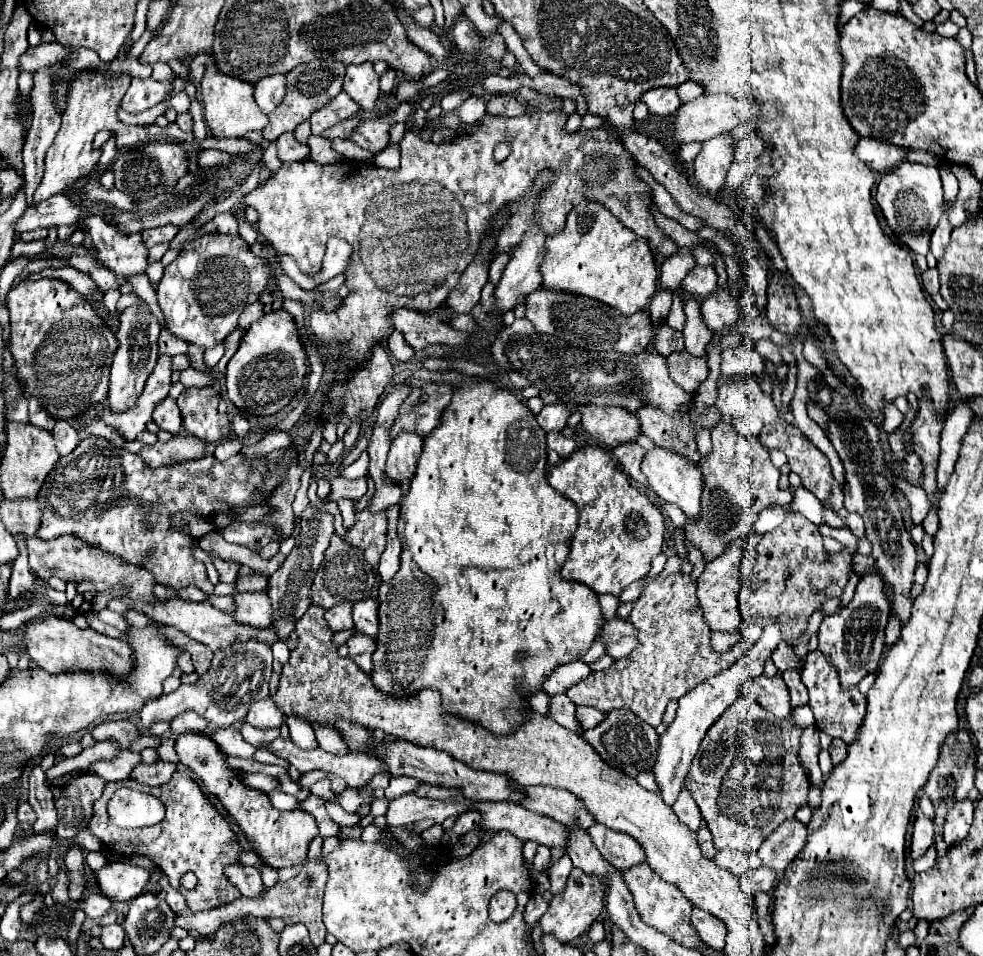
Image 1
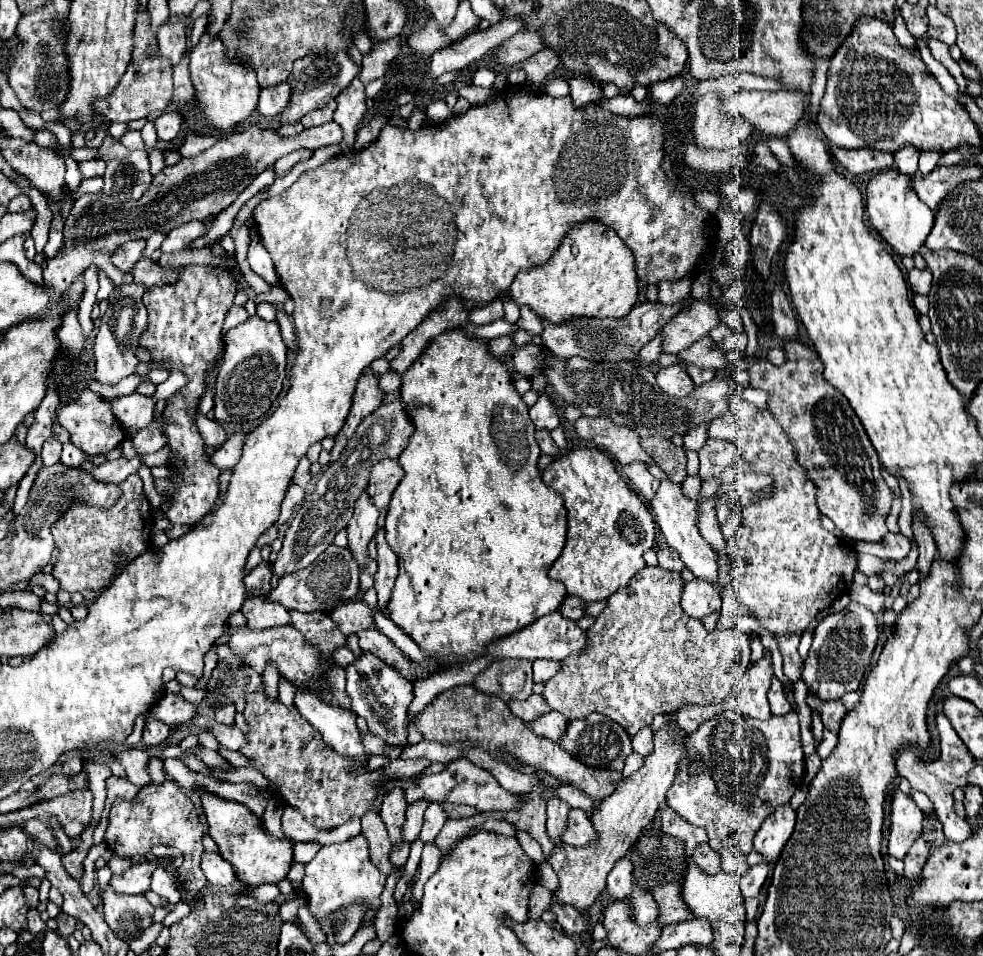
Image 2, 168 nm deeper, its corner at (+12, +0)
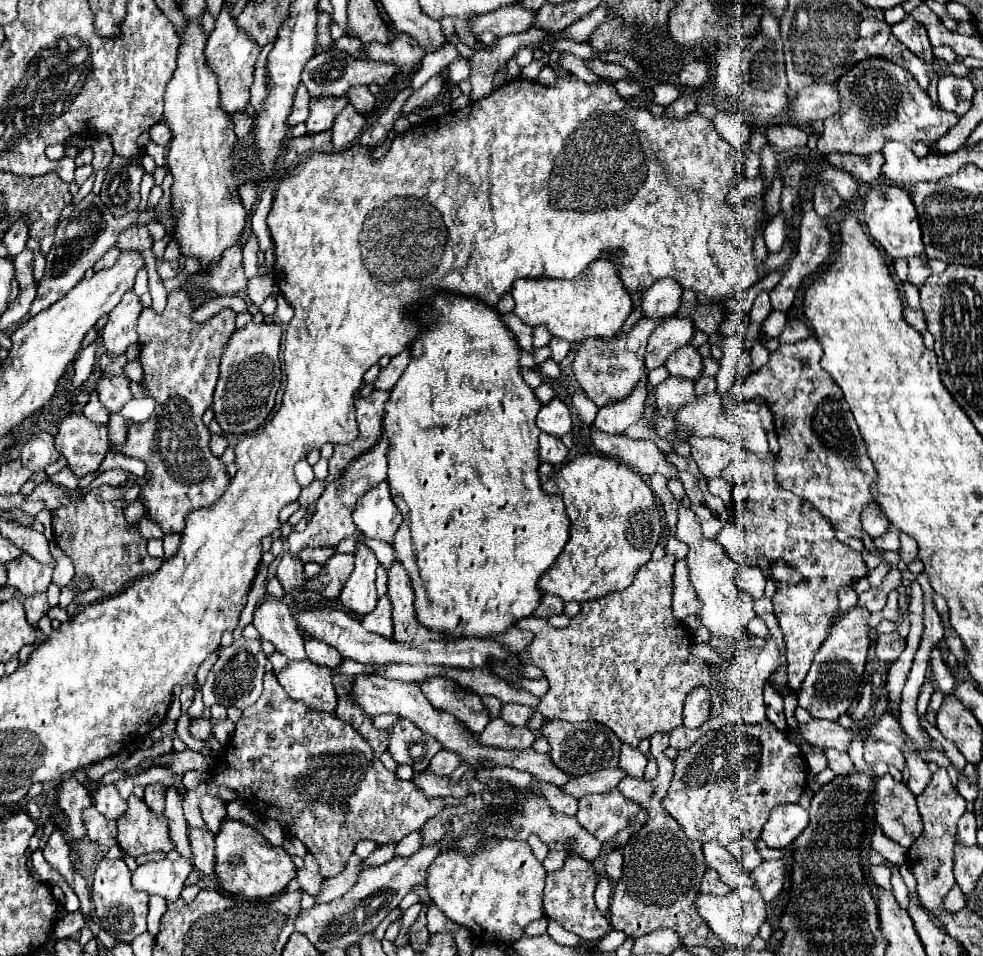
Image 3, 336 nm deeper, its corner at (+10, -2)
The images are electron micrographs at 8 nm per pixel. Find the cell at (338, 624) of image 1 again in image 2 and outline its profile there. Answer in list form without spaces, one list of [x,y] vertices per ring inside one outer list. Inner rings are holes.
[[[362,600],[346,602],[338,608],[334,608],[330,612],[330,618],[346,634],[354,634],[354,632],[360,632],[360,630],[374,626],[374,610]]]

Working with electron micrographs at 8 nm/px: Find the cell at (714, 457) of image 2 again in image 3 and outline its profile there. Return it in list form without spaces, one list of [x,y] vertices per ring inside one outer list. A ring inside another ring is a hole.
[[[692,436],[690,446],[692,446],[692,458],[696,460],[700,472],[706,478],[720,476],[720,472],[732,460],[732,448],[722,438],[714,438],[714,436],[696,438],[696,436]]]

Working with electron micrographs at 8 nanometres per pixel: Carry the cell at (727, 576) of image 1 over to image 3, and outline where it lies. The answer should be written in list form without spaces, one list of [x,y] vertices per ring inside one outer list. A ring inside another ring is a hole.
[[[684,560],[676,562],[674,568],[674,600],[672,610],[676,618],[684,620],[700,610],[700,600],[696,598],[696,592],[692,590],[692,584],[688,580],[688,566]]]

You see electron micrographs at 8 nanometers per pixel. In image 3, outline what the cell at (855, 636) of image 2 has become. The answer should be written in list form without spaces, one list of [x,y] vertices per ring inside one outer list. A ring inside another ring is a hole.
[[[858,628],[842,630],[842,640],[826,640],[814,656],[810,672],[798,694],[798,704],[802,708],[806,708],[814,718],[838,720],[840,714],[844,714],[850,708],[852,700],[858,694],[870,642],[868,642],[868,638],[864,640],[862,630],[860,630],[860,634],[854,630],[858,630]],[[858,636],[862,636],[862,638],[858,638]],[[850,642],[856,642],[856,644],[850,644]]]

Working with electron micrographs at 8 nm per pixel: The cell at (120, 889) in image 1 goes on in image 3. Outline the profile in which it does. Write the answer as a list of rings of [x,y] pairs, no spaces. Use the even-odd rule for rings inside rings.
[[[180,858],[176,862],[150,860],[134,870],[132,884],[136,890],[142,890],[146,894],[156,894],[170,902],[176,902],[180,898],[182,884],[190,872],[192,866],[186,858]]]

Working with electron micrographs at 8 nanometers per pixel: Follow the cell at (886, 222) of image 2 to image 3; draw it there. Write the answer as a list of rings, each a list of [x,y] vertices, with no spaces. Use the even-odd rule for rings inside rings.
[[[896,184],[872,186],[872,190],[866,194],[864,222],[868,226],[870,236],[886,250],[886,254],[890,258],[910,258],[910,256],[920,256],[924,252],[918,212],[916,212],[916,206],[914,206],[908,190],[904,190]]]

